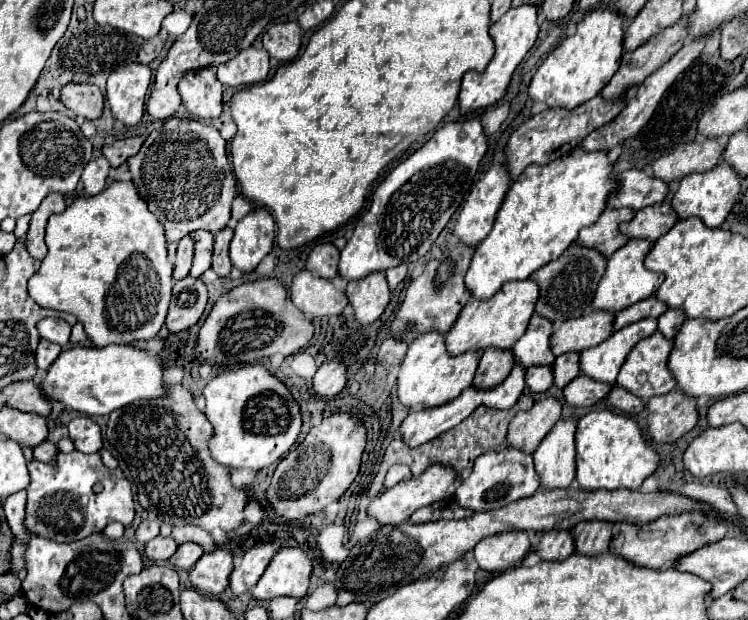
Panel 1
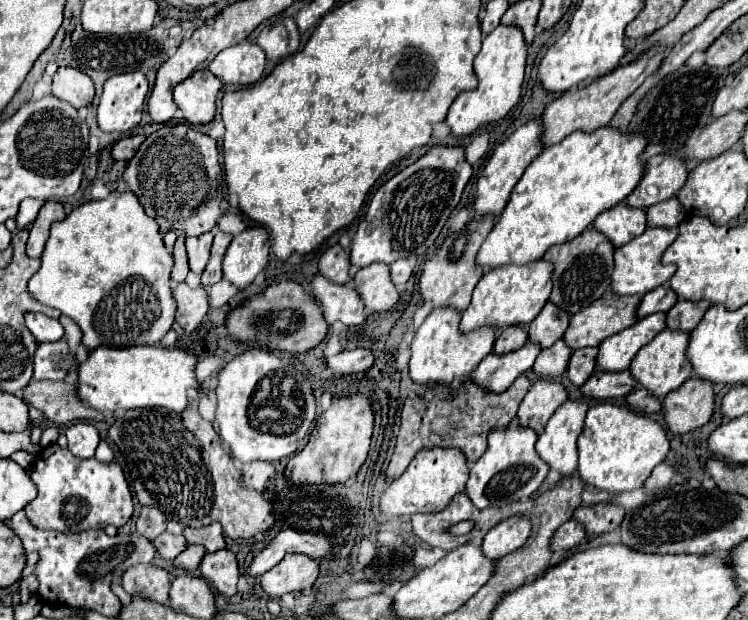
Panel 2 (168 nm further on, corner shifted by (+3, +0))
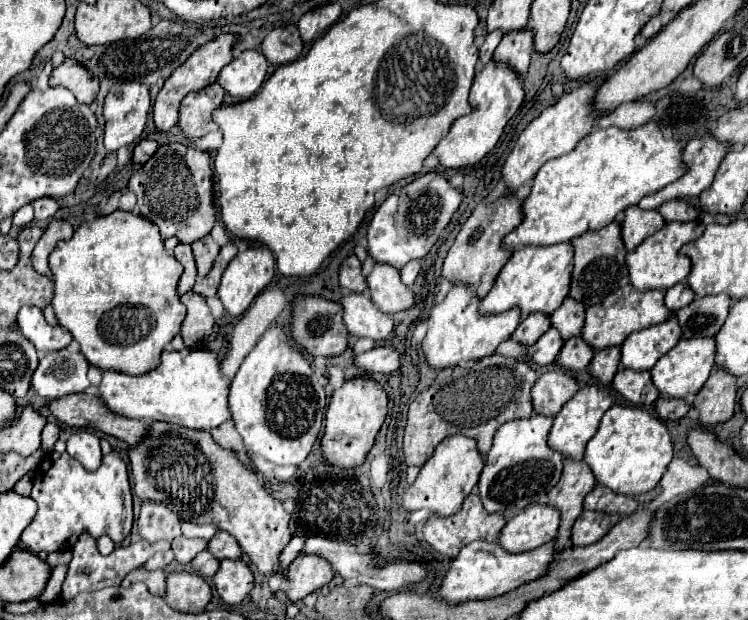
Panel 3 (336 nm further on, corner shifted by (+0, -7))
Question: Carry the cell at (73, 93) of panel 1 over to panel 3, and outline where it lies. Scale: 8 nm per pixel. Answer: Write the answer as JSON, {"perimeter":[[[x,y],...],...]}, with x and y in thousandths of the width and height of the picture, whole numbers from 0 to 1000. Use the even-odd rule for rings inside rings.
{"perimeter":[[[88,94],[83,106],[70,113],[67,139],[86,139],[86,142],[91,142],[102,155],[102,161],[107,161],[112,168],[120,168],[128,158],[131,145],[134,145],[131,126],[126,126],[99,94]]]}

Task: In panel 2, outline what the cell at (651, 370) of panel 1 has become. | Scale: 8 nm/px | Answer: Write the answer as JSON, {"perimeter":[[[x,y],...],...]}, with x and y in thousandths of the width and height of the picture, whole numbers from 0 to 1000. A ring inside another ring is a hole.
{"perimeter":[[[886,531],[868,556],[862,556],[862,563],[857,563],[857,569],[852,569],[852,576],[846,576],[844,582],[844,605],[852,615],[854,624],[865,627],[868,634],[873,634],[876,640],[881,640],[881,647],[894,634],[902,631],[905,624],[913,621],[913,615],[918,615],[918,608],[924,605],[924,589],[916,579],[916,560],[921,550],[921,537],[913,534],[894,534]]]}

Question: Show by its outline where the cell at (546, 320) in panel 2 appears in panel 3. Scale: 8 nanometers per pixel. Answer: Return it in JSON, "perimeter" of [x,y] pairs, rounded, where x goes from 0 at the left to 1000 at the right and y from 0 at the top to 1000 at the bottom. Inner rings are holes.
{"perimeter":[[[759,477],[751,487],[751,494],[743,503],[738,503],[738,526],[751,539],[754,548],[759,548],[765,542],[778,539],[781,510],[783,510],[781,490],[770,490],[770,484],[762,484]]]}

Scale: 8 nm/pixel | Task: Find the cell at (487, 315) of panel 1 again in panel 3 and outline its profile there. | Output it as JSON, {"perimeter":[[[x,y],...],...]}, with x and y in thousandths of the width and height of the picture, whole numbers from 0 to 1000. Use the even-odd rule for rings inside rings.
{"perimeter":[[[738,394],[733,400],[706,397],[684,410],[671,432],[658,468],[644,484],[644,506],[668,506],[693,494],[701,510],[711,503],[738,506],[759,477],[759,452],[765,452],[765,394]]]}

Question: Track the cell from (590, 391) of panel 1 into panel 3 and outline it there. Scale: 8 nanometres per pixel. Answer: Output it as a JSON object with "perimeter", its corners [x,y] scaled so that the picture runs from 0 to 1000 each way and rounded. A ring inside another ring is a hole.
{"perimeter":[[[829,597],[818,616],[818,623],[845,652],[850,655],[866,655],[874,652],[882,639],[880,626],[872,619],[869,600],[858,597]]]}

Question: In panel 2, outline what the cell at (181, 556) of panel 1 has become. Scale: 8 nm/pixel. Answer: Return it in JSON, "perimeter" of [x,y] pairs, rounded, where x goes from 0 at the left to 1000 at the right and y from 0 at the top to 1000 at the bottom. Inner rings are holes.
{"perimeter":[[[250,879],[247,892],[239,892],[231,902],[231,911],[237,918],[245,918],[245,921],[261,921],[266,915],[271,895],[274,895],[274,885],[269,879]]]}

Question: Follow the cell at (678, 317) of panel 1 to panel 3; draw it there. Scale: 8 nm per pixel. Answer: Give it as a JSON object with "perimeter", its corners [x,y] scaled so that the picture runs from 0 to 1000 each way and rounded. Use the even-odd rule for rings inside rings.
{"perimeter":[[[957,474],[957,477],[930,481],[920,494],[909,497],[904,503],[904,513],[909,516],[914,545],[957,542],[957,535],[973,513],[976,494],[979,494],[979,477]]]}

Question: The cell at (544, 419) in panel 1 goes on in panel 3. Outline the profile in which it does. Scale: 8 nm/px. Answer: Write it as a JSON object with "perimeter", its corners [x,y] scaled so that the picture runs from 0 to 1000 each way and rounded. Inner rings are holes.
{"perimeter":[[[757,597],[727,600],[711,623],[711,652],[719,668],[741,674],[749,658],[770,635],[770,610]]]}

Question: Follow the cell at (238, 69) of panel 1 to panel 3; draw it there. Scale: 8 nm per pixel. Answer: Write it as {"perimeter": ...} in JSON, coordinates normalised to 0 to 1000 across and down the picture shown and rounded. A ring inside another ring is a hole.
{"perimeter":[[[326,81],[318,94],[313,94],[305,106],[297,110],[291,123],[291,135],[313,158],[329,161],[340,155],[356,123],[358,100],[345,81]]]}

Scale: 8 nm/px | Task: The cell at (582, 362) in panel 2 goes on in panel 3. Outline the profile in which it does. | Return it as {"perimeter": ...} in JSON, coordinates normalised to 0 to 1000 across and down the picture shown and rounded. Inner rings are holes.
{"perimeter":[[[829,558],[807,561],[794,571],[794,581],[789,584],[789,600],[802,619],[810,623],[826,600],[826,587],[829,587]]]}

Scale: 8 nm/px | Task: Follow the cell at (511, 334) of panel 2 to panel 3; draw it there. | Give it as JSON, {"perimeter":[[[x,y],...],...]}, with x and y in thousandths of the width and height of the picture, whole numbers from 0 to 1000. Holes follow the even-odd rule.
{"perimeter":[[[714,503],[711,510],[703,510],[698,519],[695,519],[695,526],[690,529],[690,535],[684,539],[693,552],[698,552],[698,555],[703,555],[703,558],[709,558],[709,555],[714,555],[733,529],[735,529],[735,510],[727,510],[725,503]]]}

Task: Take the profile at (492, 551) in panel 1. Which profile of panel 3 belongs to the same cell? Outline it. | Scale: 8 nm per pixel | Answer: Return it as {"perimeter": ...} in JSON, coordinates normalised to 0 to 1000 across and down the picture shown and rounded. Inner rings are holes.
{"perimeter":[[[711,813],[687,832],[668,861],[668,877],[679,890],[714,887],[743,868],[749,823],[733,813]]]}

